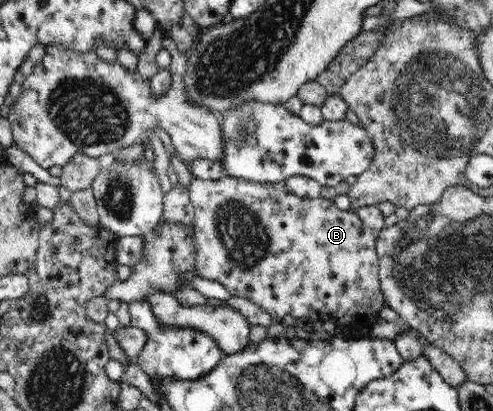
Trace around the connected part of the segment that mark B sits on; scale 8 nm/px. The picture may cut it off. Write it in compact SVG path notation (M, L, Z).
M233 177L222 180L200 180L193 178L190 187L187 189L191 204L194 207L194 241L196 241L197 252L194 253L193 274L204 279L222 283L232 296L250 298L254 304L258 304L267 314L270 314L272 322L280 323L286 314L294 318L308 318L311 322L333 322L336 326L348 326L348 328L364 328L376 323L379 312L386 306L383 292L380 286L379 267L380 256L376 251L378 232L364 225L357 212L345 211L336 207L332 199L324 198L303 198L295 196L286 187L285 182L278 183L256 183Z

